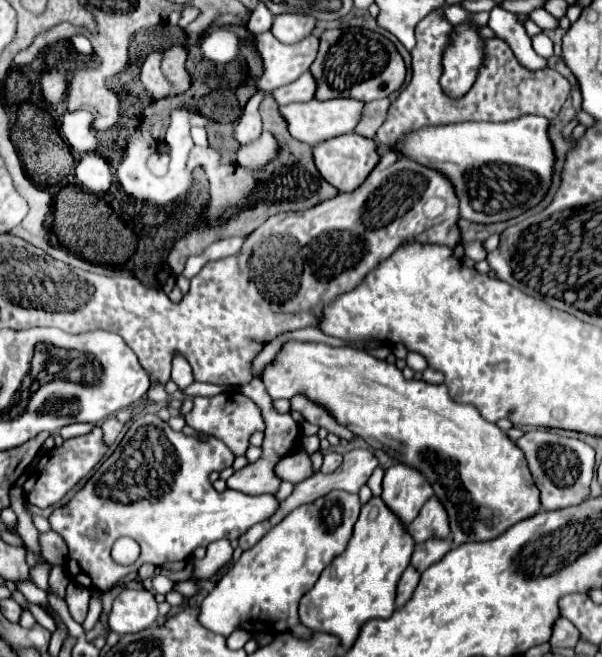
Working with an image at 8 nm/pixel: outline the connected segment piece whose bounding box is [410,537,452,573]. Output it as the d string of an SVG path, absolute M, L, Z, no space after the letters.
M450 537L448 539L430 539L430 541L420 543L420 545L414 547L410 565L416 567L418 573L424 573L432 563L440 561L450 549L452 549Z

